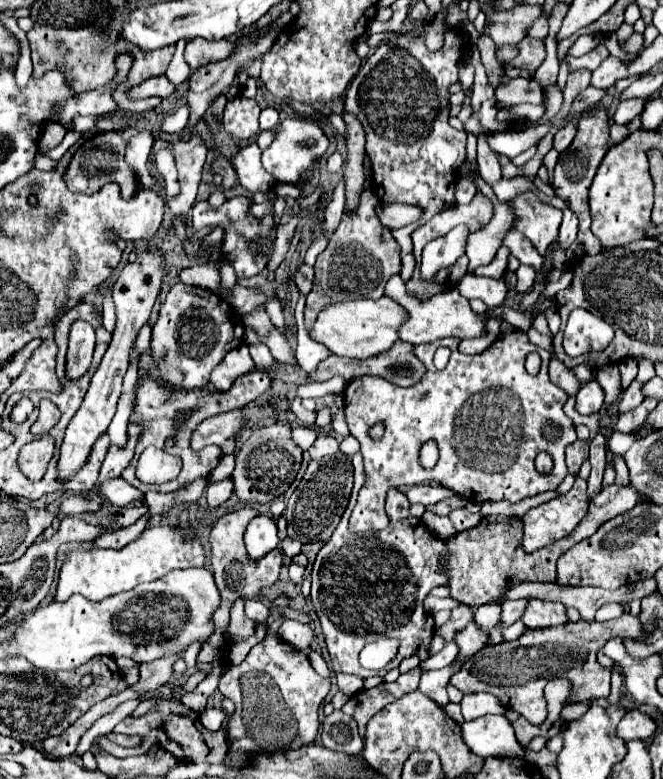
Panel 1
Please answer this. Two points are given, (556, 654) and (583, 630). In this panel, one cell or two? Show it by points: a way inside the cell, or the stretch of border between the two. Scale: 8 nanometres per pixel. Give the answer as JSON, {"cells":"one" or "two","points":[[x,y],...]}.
{"cells":"one","points":[[570,640]]}

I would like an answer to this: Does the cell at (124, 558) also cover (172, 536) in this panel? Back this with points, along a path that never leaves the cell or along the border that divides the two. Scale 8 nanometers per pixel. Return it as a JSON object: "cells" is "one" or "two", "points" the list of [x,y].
{"cells":"one","points":[[148,544]]}

